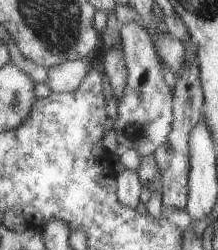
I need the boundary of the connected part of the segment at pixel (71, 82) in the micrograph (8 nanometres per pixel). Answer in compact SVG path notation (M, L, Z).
M82 58L57 65L49 70L45 82L52 92L73 92L95 68L92 62L91 58Z

